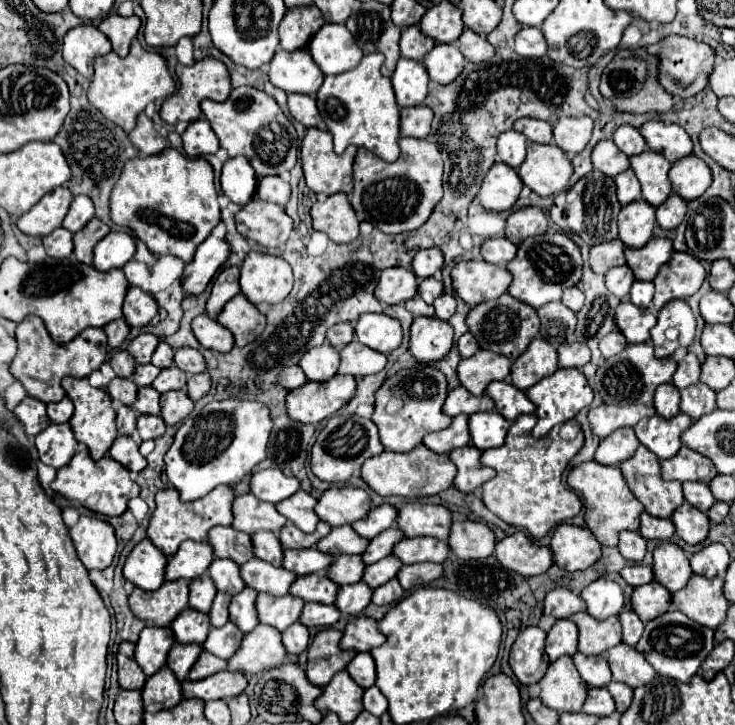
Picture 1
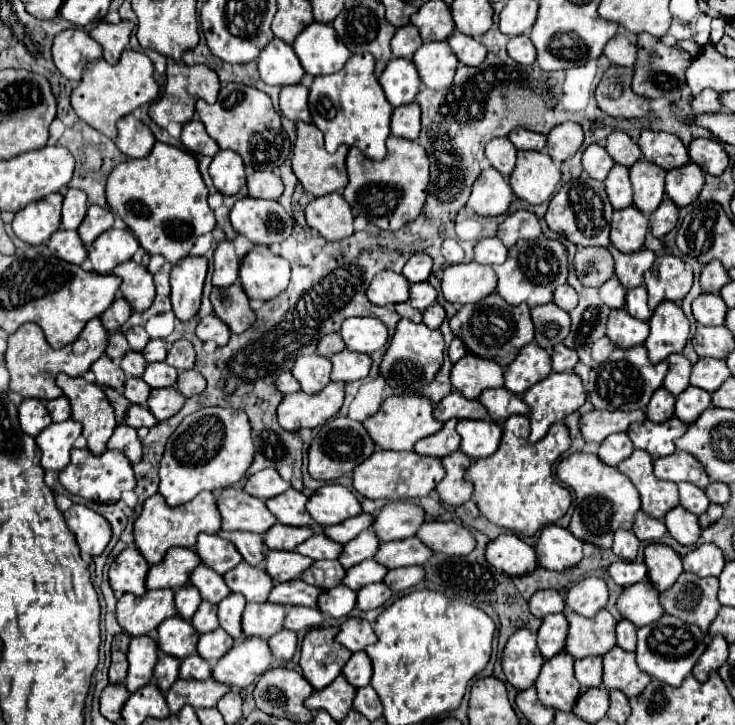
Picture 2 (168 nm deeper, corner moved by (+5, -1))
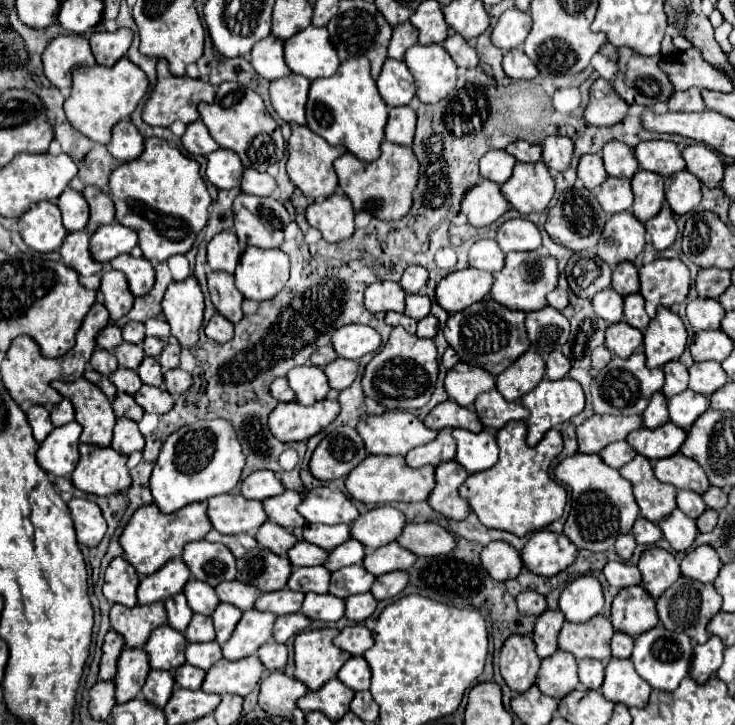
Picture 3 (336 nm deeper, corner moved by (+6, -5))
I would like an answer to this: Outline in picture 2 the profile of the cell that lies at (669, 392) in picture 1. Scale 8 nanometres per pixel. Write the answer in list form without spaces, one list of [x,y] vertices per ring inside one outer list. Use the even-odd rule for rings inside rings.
[[[658,388],[658,392],[654,392],[646,410],[648,420],[666,422],[670,416],[674,416],[674,402],[676,402],[674,394],[666,392],[666,388]]]

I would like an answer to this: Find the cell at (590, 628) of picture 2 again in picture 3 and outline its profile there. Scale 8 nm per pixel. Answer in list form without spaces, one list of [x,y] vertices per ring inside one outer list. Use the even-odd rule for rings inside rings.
[[[597,614],[593,620],[585,624],[565,622],[559,632],[559,648],[571,652],[577,660],[595,658],[605,660],[609,658],[609,640],[615,634],[609,618]]]

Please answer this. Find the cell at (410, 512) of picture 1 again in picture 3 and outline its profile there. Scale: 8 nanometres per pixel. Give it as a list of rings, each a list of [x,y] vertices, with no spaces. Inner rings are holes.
[[[379,506],[359,516],[355,524],[351,524],[351,538],[361,542],[367,550],[377,550],[385,546],[401,534],[405,526],[405,516],[393,506]]]

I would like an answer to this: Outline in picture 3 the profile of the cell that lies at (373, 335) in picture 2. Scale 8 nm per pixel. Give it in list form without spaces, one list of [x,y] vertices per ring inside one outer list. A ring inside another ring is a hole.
[[[349,324],[349,326],[339,328],[331,336],[331,346],[335,348],[337,356],[349,358],[349,360],[359,360],[361,356],[379,350],[381,336],[365,324],[363,326],[361,324]]]

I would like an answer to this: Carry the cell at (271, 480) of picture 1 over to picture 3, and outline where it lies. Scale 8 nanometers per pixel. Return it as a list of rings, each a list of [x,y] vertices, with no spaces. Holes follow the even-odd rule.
[[[257,470],[241,482],[241,494],[253,500],[265,500],[281,494],[285,488],[271,470]]]

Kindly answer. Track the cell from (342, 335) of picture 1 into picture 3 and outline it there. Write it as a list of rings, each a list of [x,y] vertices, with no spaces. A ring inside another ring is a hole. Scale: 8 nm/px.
[[[323,346],[323,348],[317,348],[313,354],[311,354],[311,358],[309,358],[309,362],[313,364],[313,366],[319,366],[319,368],[325,368],[329,362],[333,362],[337,358],[337,354],[333,352],[333,348],[331,346]]]

